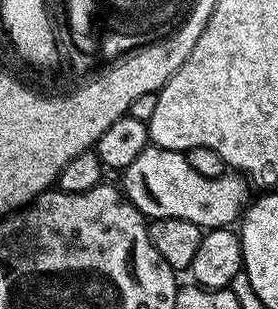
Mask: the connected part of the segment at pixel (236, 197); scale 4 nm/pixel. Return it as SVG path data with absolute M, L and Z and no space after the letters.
M151 144L138 152L138 157L122 171L122 178L124 197L148 220L190 220L190 224L198 224L204 230L217 230L220 226L231 227L243 215L250 201L249 183L239 173L226 172L220 178L201 176L190 168L187 153Z

